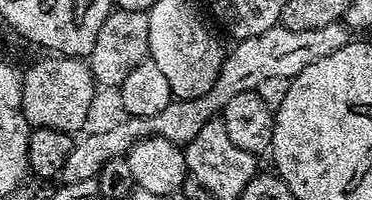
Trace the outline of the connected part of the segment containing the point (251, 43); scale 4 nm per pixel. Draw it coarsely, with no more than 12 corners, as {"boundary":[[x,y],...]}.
{"boundary":[[342,22],[276,26],[224,55],[205,94],[80,135],[58,179],[96,179],[147,136],[186,146],[236,94],[352,43]]}

